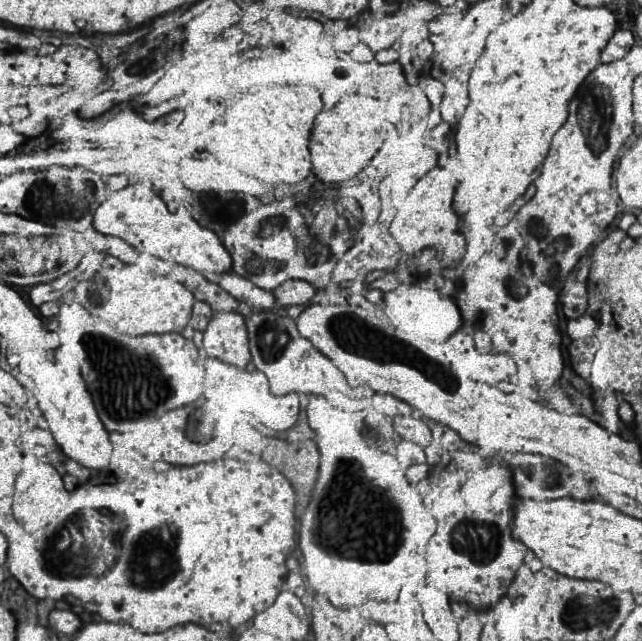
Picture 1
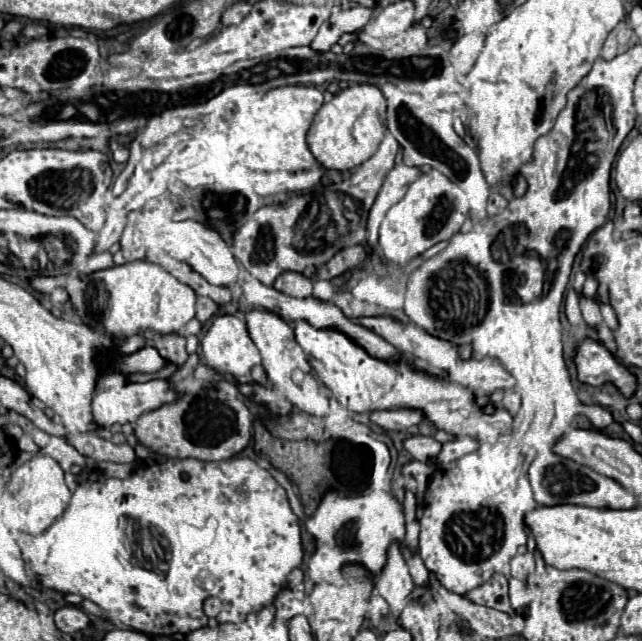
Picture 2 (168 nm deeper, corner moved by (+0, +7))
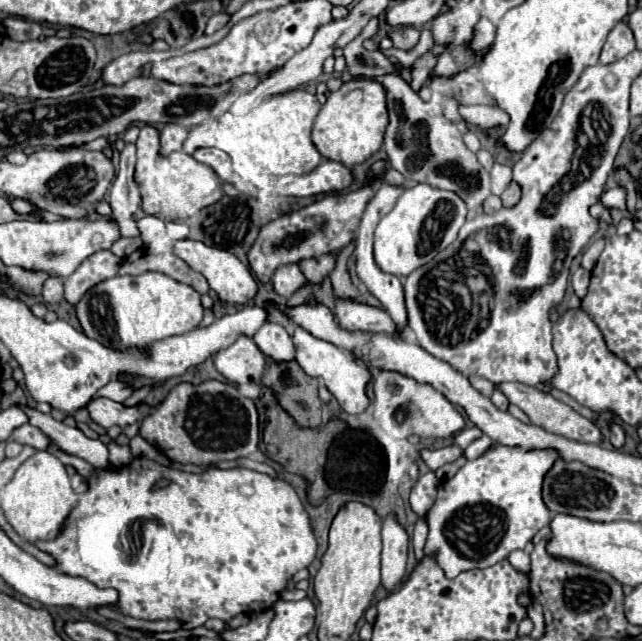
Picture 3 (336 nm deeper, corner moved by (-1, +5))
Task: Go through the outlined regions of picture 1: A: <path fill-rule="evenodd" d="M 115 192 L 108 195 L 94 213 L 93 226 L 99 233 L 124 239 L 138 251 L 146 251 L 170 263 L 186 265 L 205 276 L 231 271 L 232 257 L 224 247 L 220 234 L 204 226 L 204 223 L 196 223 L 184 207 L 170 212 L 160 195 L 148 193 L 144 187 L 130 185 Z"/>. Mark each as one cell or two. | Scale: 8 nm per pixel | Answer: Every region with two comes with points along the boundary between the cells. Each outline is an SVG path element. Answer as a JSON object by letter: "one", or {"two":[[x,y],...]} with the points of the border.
{"A":"one"}

